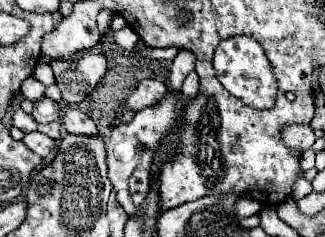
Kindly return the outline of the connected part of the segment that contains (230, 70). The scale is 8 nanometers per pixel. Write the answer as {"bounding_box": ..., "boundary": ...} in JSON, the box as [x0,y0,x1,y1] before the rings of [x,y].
{"bounding_box":[214,36,276,108],"boundary":[[[238,36],[238,38],[224,40],[214,52],[214,70],[216,70],[222,86],[232,96],[240,98],[244,104],[254,106],[254,108],[272,108],[274,106],[276,80],[274,80],[272,68],[268,64],[268,58],[266,58],[262,46],[254,38]]]}

